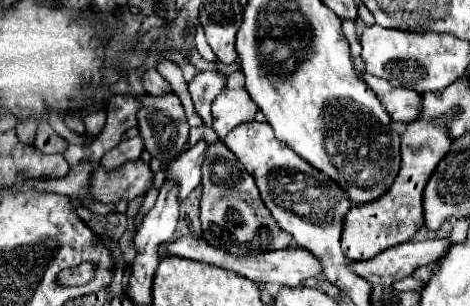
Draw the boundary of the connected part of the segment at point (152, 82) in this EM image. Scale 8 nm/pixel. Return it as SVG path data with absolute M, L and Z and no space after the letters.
M154 67L146 69L140 81L142 81L144 89L146 89L148 93L154 93L154 95L162 95L162 93L166 93L166 91L172 91L170 85L160 77L160 73L158 73Z

